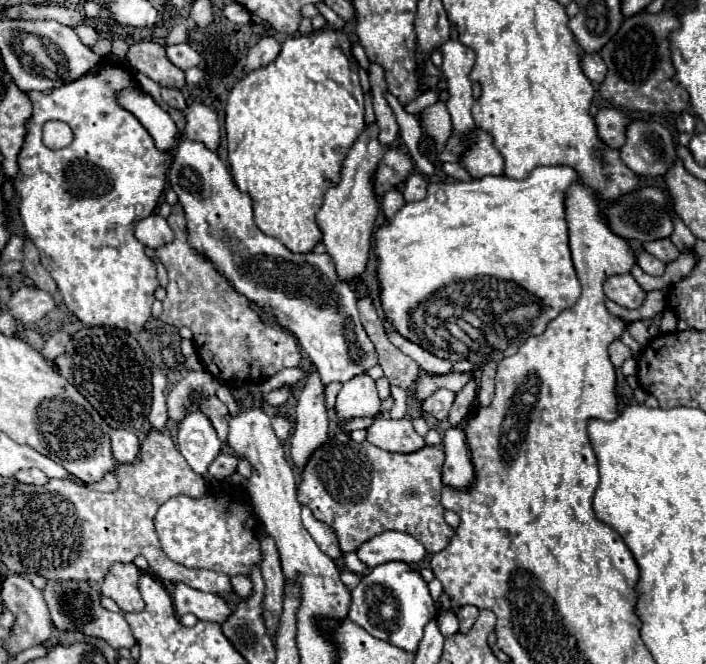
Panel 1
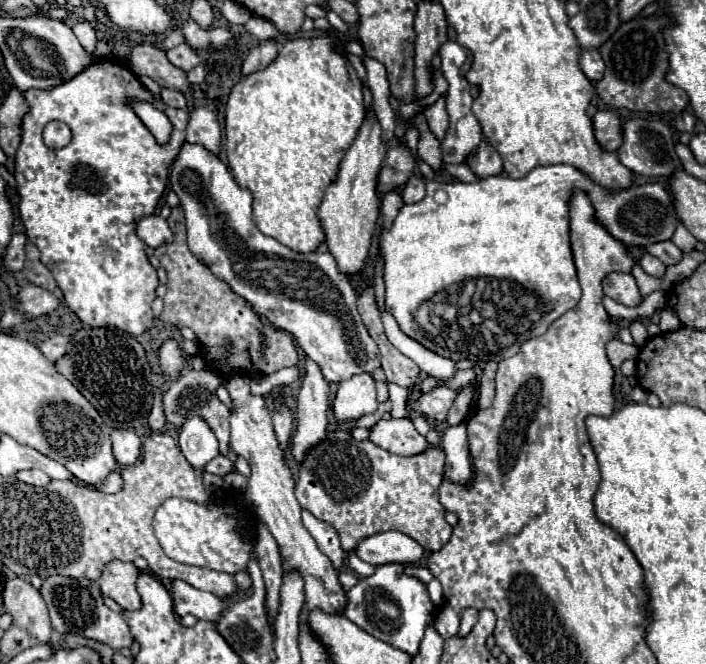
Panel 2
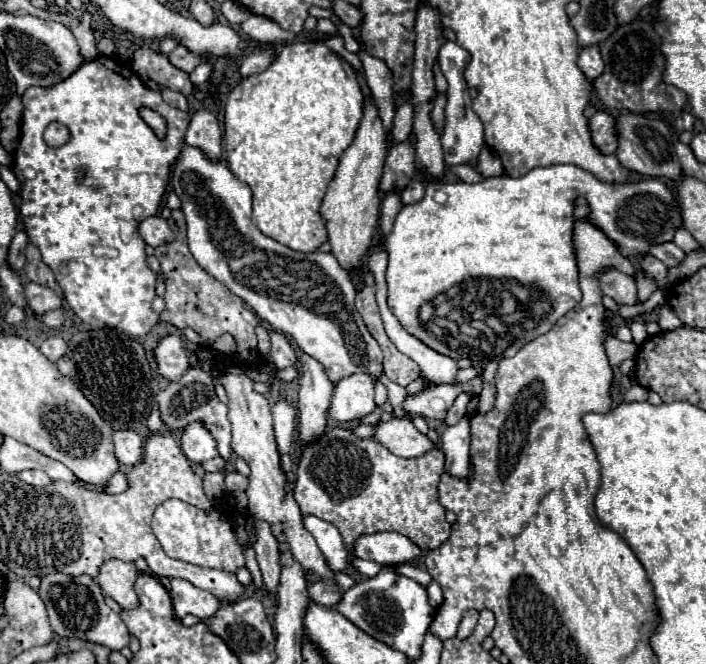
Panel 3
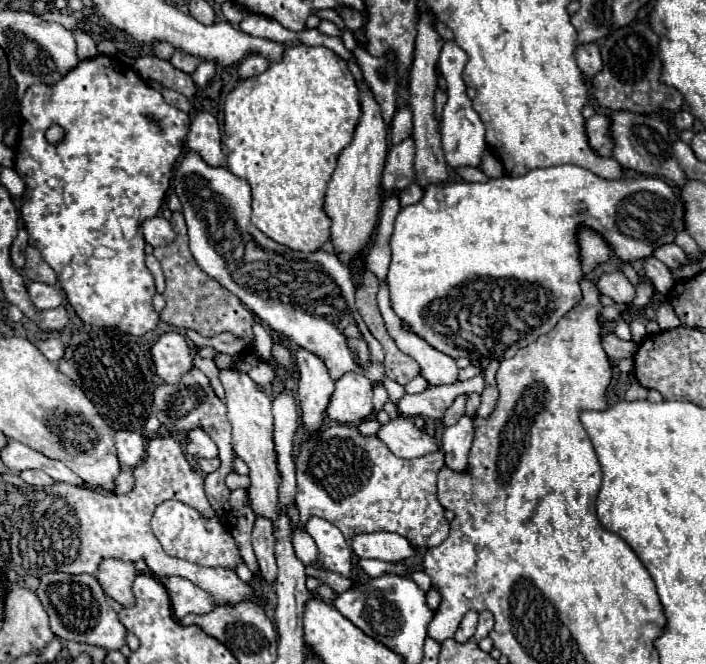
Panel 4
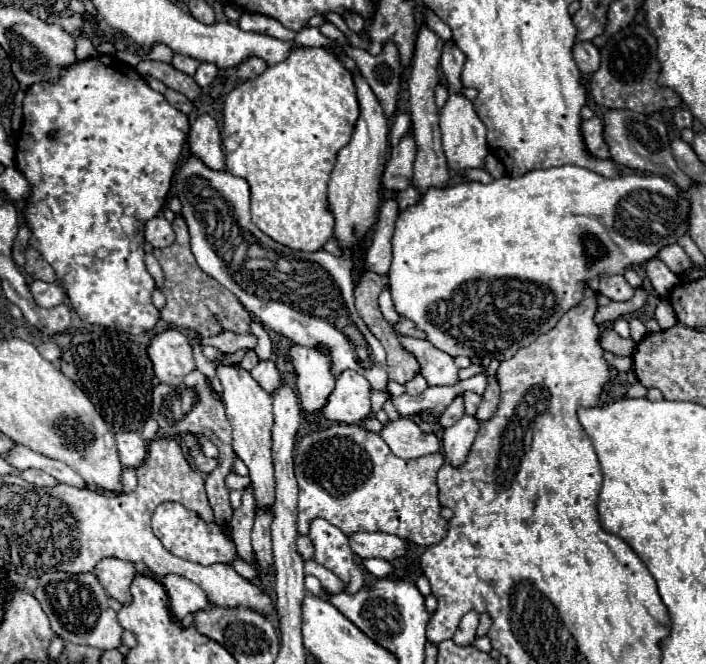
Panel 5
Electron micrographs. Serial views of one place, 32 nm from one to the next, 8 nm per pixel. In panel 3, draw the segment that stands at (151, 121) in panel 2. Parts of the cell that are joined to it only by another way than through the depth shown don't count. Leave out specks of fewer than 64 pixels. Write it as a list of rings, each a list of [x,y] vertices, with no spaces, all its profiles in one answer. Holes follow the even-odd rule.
[[[148,106],[140,108],[140,116],[142,116],[142,120],[156,132],[156,136],[160,136],[160,138],[166,136],[166,132],[168,132],[168,124],[166,124],[164,116],[160,116],[158,112],[154,112],[154,110],[148,108]]]

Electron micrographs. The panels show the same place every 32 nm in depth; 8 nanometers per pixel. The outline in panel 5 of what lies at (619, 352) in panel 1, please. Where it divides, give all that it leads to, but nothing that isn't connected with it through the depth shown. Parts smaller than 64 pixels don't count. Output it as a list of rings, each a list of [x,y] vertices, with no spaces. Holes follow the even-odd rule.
[[[606,330],[600,338],[600,344],[606,352],[616,354],[616,356],[632,356],[636,350],[636,342],[634,340],[624,340],[620,338],[614,330]]]

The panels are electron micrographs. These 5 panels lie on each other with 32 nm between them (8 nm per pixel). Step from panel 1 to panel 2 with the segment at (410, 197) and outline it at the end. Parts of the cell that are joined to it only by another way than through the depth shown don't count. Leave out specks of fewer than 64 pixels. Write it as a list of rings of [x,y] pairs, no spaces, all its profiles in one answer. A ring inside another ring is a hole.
[[[414,174],[408,184],[404,186],[402,190],[402,198],[406,204],[412,204],[412,202],[420,202],[422,198],[426,196],[426,182],[420,174]]]

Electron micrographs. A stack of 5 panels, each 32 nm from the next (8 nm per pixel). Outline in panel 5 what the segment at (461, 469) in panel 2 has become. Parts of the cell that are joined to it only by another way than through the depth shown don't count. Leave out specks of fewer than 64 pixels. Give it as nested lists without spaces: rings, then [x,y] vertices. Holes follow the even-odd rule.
[[[466,414],[454,426],[444,430],[442,448],[444,448],[444,456],[446,456],[448,464],[452,464],[454,468],[464,464],[464,460],[470,452],[470,446],[474,442],[476,430],[478,430],[478,420],[474,416],[466,416]]]

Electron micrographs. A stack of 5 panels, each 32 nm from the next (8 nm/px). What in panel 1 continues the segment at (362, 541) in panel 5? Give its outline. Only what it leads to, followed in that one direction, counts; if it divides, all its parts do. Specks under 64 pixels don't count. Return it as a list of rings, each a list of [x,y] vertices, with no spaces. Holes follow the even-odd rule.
[[[388,530],[374,536],[366,544],[362,544],[356,554],[360,562],[364,562],[368,568],[374,568],[390,560],[416,564],[426,556],[426,548],[424,544],[420,544],[420,540],[416,540],[414,536],[408,536],[406,532]]]

